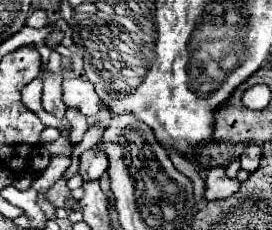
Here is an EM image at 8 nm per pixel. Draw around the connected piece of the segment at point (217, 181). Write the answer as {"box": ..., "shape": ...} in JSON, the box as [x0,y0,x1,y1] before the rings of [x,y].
{"box":[205,168,239,200],"shape":[[[211,168],[207,178],[205,178],[205,200],[215,200],[215,198],[227,198],[239,190],[239,180],[231,180],[225,176],[225,168]]]}

